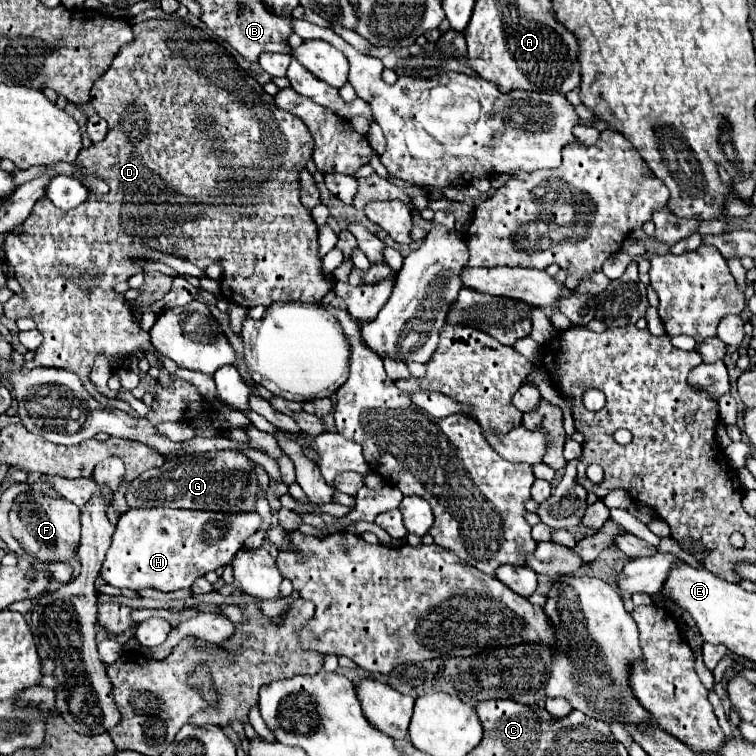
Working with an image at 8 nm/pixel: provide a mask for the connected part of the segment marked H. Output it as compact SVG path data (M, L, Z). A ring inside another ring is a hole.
M136 508L120 516L114 532L112 546L102 564L102 578L106 584L116 588L156 588L160 592L174 592L190 588L192 582L210 570L226 566L234 554L244 546L244 540L260 528L258 512L244 514L222 514L222 512L198 512L198 510L176 510L176 508Z

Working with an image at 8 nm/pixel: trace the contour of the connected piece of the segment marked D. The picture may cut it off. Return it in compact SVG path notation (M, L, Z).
M170 16L164 20L144 20L140 24L134 24L132 32L134 32L134 40L118 52L112 66L92 86L92 92L90 92L90 104L94 106L96 114L100 114L108 122L108 134L100 144L92 144L90 148L84 148L74 162L82 174L92 174L92 176L98 176L107 182L110 192L101 198L86 187L89 191L86 202L82 202L78 208L72 208L68 212L56 208L48 198L40 198L34 204L34 210L24 221L20 230L6 234L4 254L6 254L8 264L12 264L12 268L14 268L16 280L20 282L20 286L24 290L24 298L20 298L20 296L10 298L4 304L4 316L10 320L32 318L36 322L36 328L44 336L44 342L36 350L36 358L32 362L26 362L26 368L66 368L66 370L72 370L80 376L84 388L92 396L96 396L96 400L102 402L106 408L118 408L122 412L130 412L130 416L138 416L130 404L116 400L116 398L102 396L96 390L96 386L90 382L88 376L90 376L90 368L92 368L96 356L100 356L100 354L108 356L112 370L116 370L118 366L114 366L114 364L122 362L126 356L132 356L132 354L140 356L140 348L152 348L148 332L142 330L138 324L134 324L132 310L128 304L126 306L126 300L122 299L122 294L112 291L112 286L116 282L126 282L130 276L134 276L142 270L138 264L134 264L134 260L146 260L146 254L144 254L146 250L158 250L162 254L186 258L192 264L200 266L202 270L206 266L210 266L212 262L220 260L223 268L221 294L228 302L240 304L244 308L252 308L258 304L270 306L274 302L286 302L286 300L300 300L300 302L316 302L318 304L322 300L322 296L326 296L330 292L332 276L320 274L322 260L318 258L316 224L314 224L310 212L300 202L300 170L306 168L308 160L312 158L312 150L314 150L314 140L312 140L306 124L298 116L292 116L290 112L280 110L274 104L274 98L270 94L266 94L262 90L262 86L236 64L236 60L230 56L230 52L220 42L204 38L204 36L208 36L204 30L182 22L182 18Z

